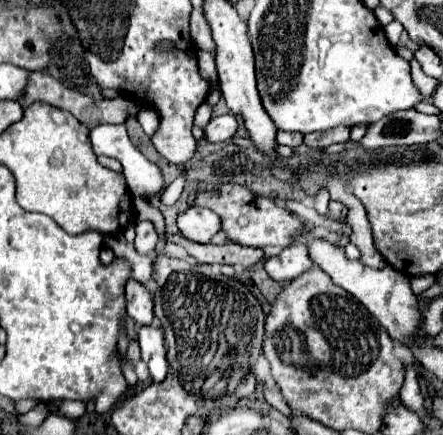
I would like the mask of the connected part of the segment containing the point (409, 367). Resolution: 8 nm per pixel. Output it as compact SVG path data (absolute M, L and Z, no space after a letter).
M406 363L404 369L406 369L406 373L404 373L404 385L402 385L402 389L400 389L400 399L402 399L410 409L424 411L416 367L414 367L414 363Z

